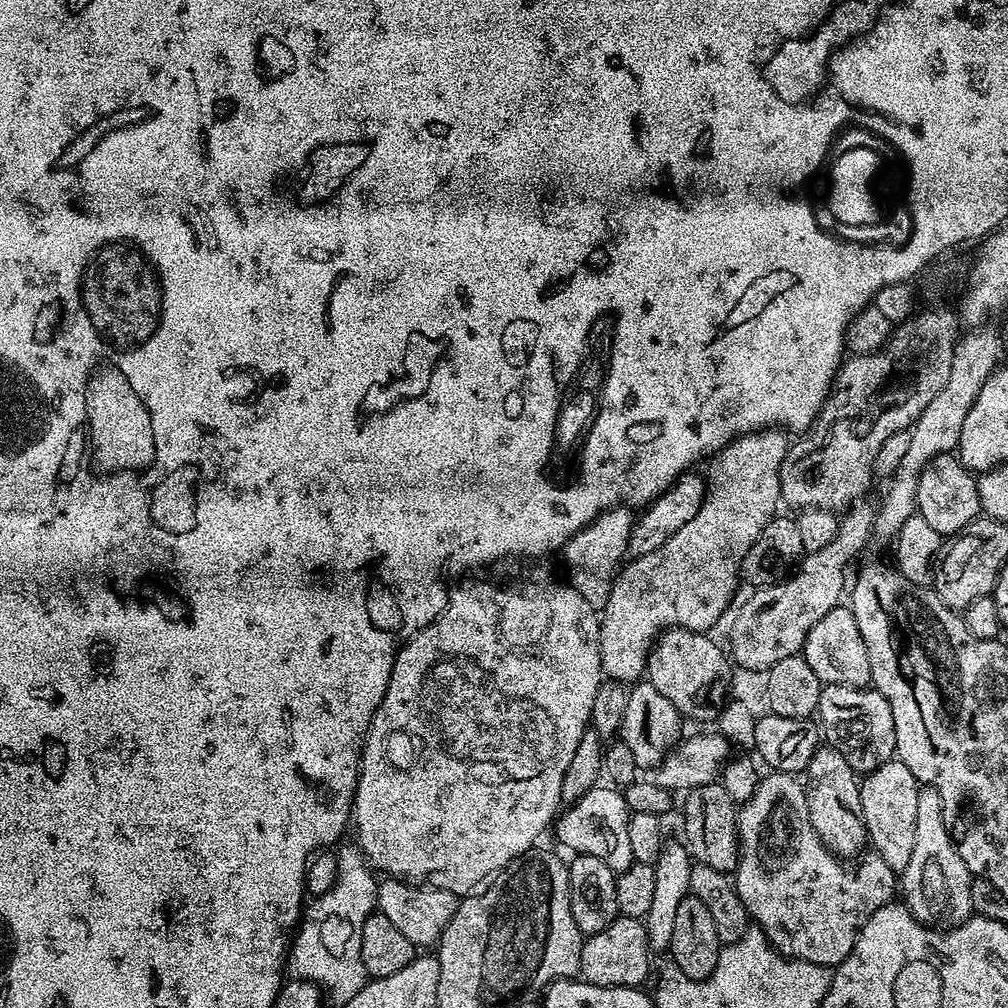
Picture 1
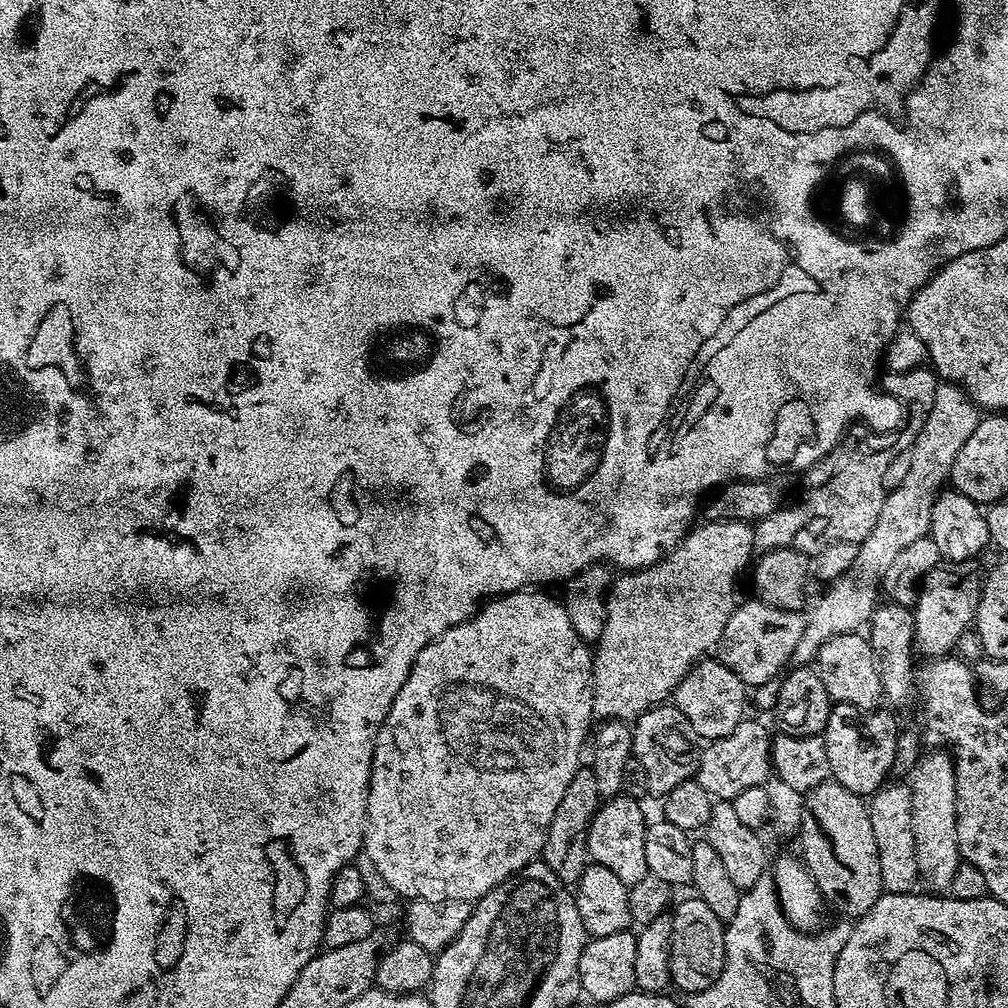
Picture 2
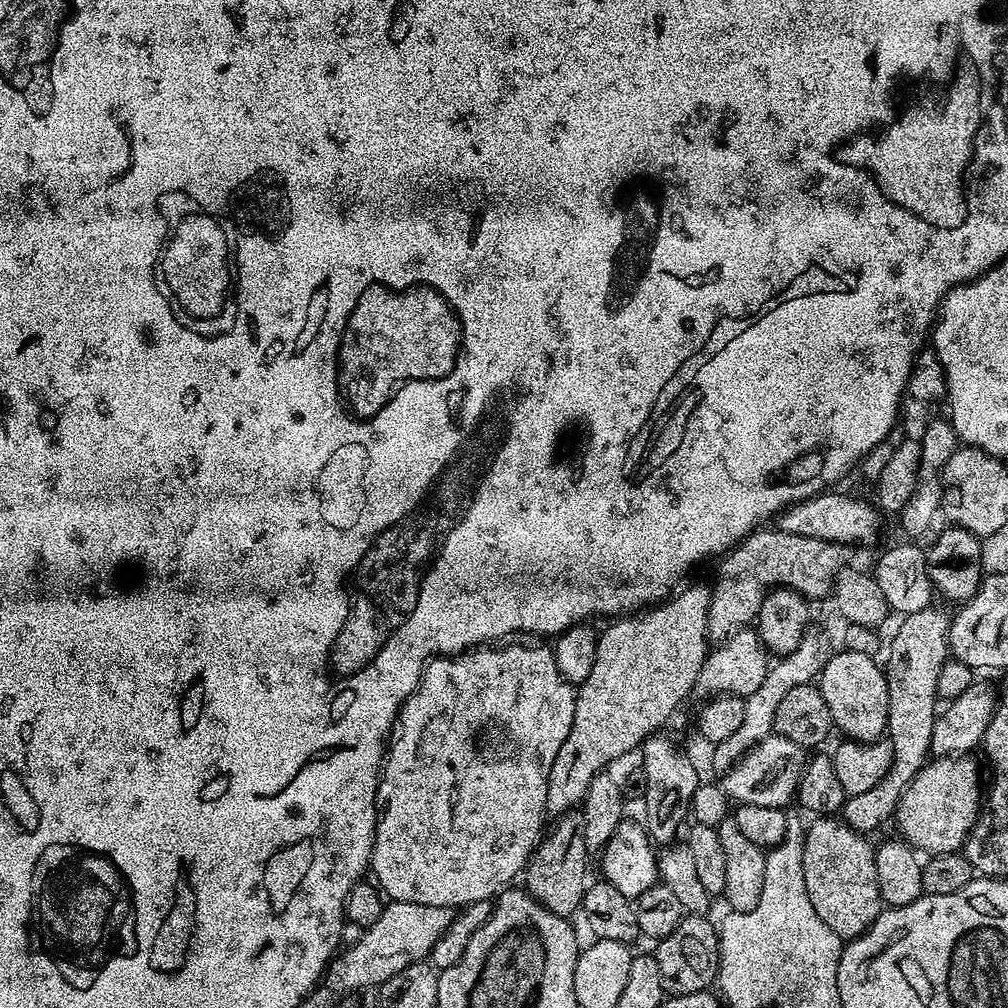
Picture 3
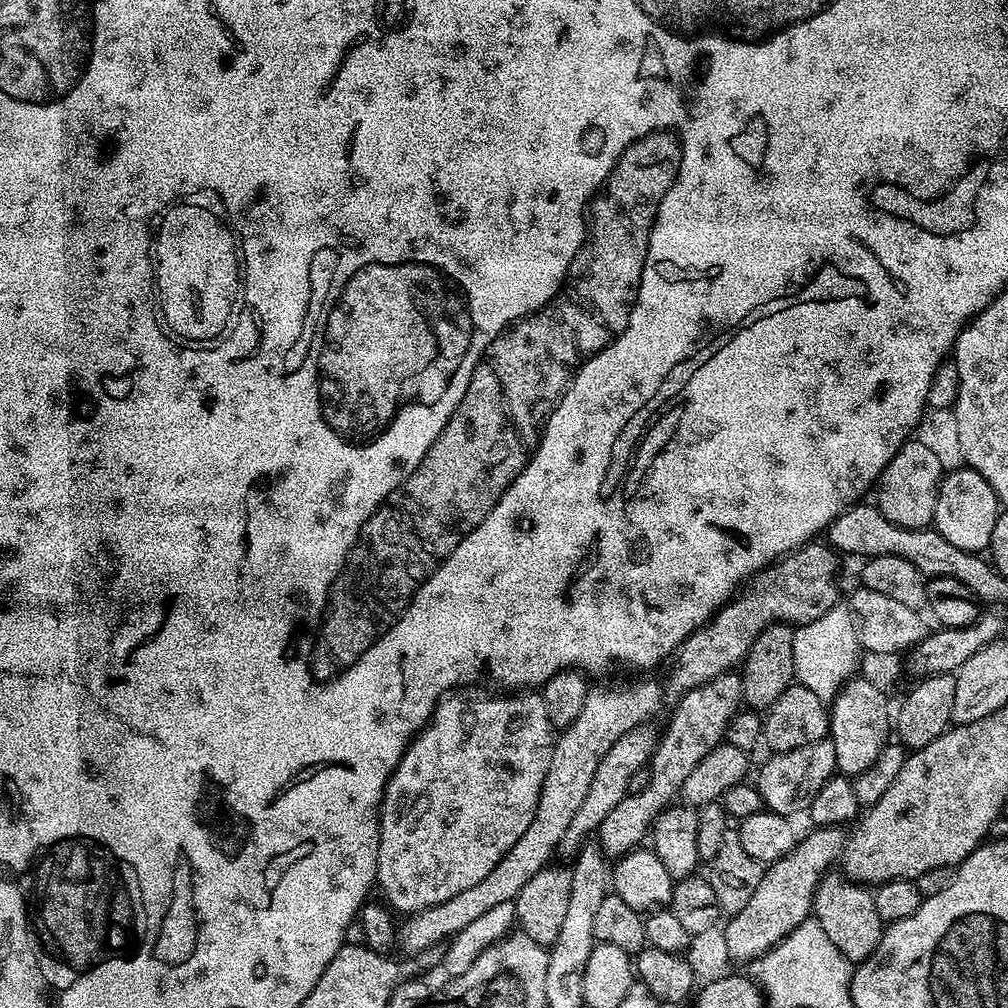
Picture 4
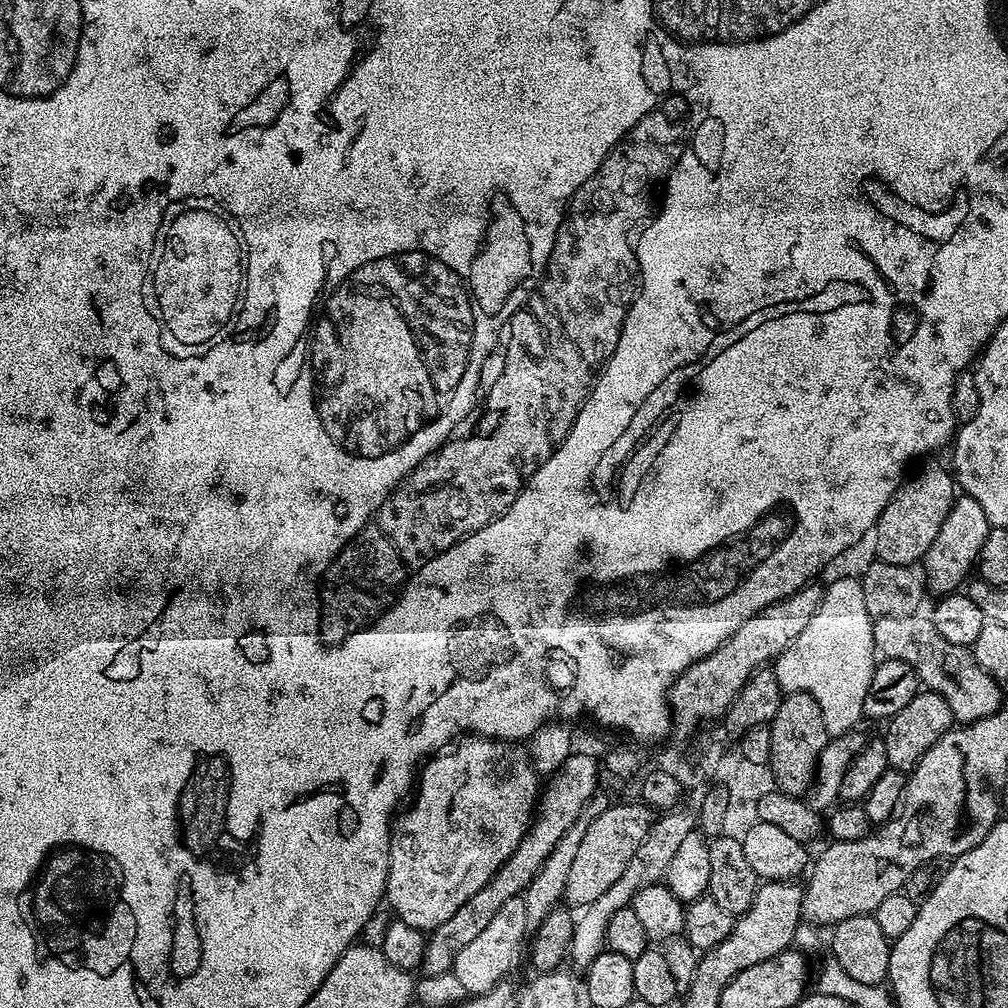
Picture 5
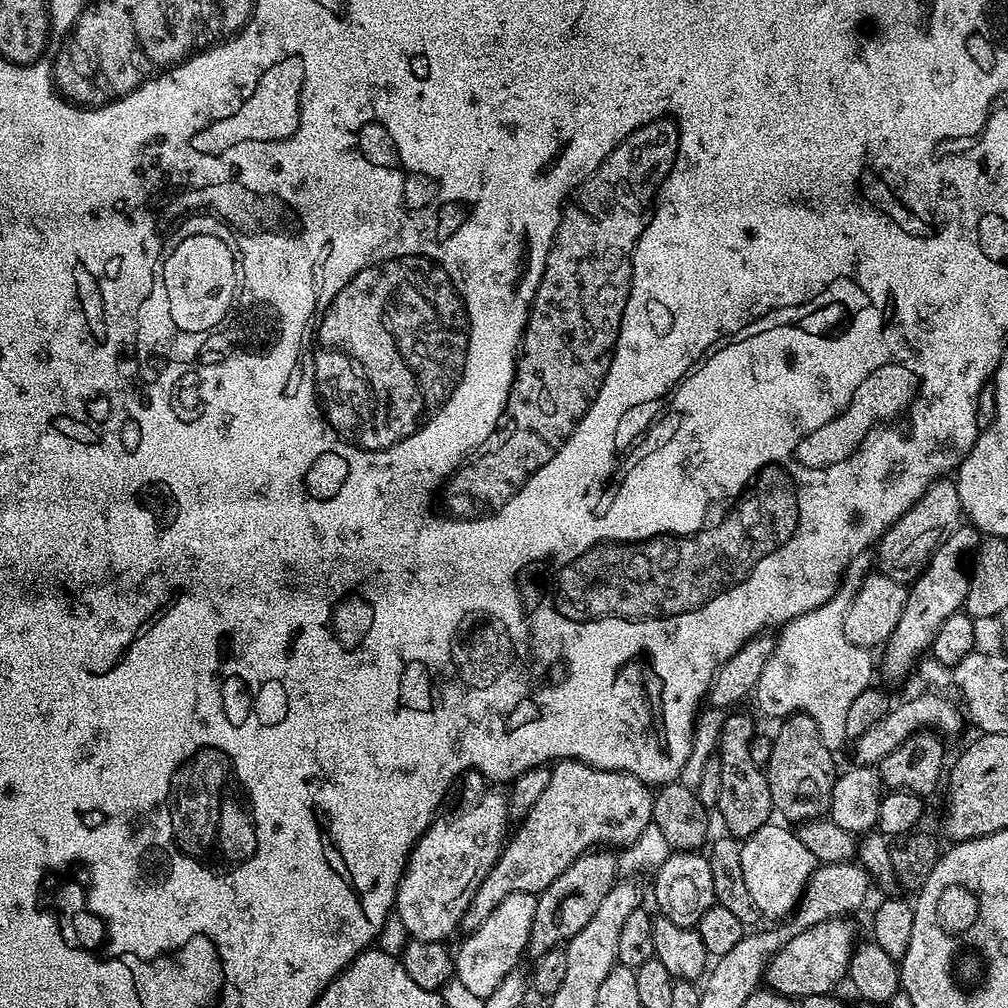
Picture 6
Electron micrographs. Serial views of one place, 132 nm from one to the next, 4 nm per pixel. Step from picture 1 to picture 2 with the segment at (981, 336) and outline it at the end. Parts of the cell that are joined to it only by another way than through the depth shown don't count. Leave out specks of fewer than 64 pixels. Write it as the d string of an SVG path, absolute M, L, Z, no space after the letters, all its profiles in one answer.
M937 383L934 402L930 406L930 410L923 413L922 430L918 430L916 440L910 449L910 470L906 470L906 478L902 478L902 482L898 482L898 486L885 495L882 502L882 514L878 514L878 522L874 522L874 528L870 530L870 534L866 534L866 538L859 545L854 562L850 562L850 568L824 588L826 589L824 597L813 606L812 613L810 611L807 613L802 638L798 638L798 646L794 646L794 654L791 658L793 665L811 665L815 661L820 647L830 638L847 632L860 632L871 621L872 613L878 607L876 595L878 597L881 595L886 570L890 570L894 558L898 558L898 554L902 550L906 550L906 546L910 546L910 542L918 542L918 538L929 535L934 502L945 485L949 483L954 458L958 458L958 450L962 450L962 446L966 446L966 438L970 438L970 434L974 434L981 419L981 409L977 408L976 403L969 398L967 392L959 384Z

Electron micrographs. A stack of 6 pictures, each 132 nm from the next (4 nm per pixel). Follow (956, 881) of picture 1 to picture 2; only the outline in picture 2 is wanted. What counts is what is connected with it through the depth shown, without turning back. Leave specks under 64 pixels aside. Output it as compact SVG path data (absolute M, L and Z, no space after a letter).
M928 750L917 760L910 776L914 850L918 858L920 880L928 887L925 889L940 894L950 886L950 878L954 878L954 870L958 870L962 862L956 821L956 766L947 751Z

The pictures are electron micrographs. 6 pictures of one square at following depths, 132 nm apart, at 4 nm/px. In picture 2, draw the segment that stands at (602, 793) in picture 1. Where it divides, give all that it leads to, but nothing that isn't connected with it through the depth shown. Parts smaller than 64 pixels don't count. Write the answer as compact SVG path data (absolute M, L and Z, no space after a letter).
M618 795L605 799L597 808L596 813L592 815L592 821L588 827L588 855L593 861L602 866L606 866L606 870L618 874L618 878L622 878L622 882L631 886L634 882L642 882L642 878L649 875L646 866L646 830L648 824L644 820L644 812L641 801L630 798L626 795Z

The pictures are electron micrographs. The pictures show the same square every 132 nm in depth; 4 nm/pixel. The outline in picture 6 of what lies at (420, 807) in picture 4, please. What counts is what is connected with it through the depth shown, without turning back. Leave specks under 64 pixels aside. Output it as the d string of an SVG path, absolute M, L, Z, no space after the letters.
M503 791L484 792L477 800L470 801L468 808L443 816L433 820L416 841L408 856L408 865L404 867L404 876L396 888L394 915L402 918L402 926L406 926L411 939L422 942L447 941L447 936L459 929L462 914L466 914L466 906L470 906L470 898L474 898L478 886L482 886L486 874L490 874L510 832L508 797Z

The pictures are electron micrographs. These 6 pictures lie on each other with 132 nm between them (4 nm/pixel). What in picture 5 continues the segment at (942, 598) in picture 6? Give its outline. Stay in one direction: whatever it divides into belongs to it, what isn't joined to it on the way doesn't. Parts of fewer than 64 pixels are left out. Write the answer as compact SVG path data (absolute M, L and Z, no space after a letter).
M957 495L950 506L950 514L946 514L946 522L942 522L938 530L938 538L930 542L930 550L922 561L922 580L929 593L936 592L937 597L946 596L949 592L957 591L969 579L968 571L971 568L973 571L974 565L979 561L989 527L982 506L978 506L974 498Z

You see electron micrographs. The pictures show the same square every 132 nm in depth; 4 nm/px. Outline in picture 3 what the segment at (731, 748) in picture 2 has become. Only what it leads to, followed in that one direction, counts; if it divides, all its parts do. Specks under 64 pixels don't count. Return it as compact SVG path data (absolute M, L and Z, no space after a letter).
M773 734L755 744L733 768L723 773L722 787L729 801L737 805L784 808L793 803L805 763L806 749L803 746L790 742L790 738Z

